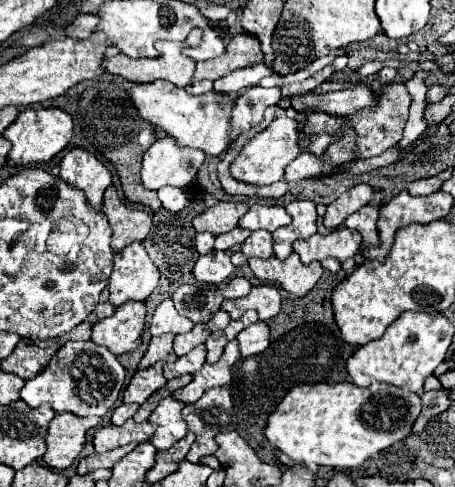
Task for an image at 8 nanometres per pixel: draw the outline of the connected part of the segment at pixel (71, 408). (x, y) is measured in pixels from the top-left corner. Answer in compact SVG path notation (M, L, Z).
M67 342L45 366L41 374L27 380L21 390L21 400L31 408L49 404L57 414L69 412L77 416L105 416L119 402L125 384L125 368L103 346L87 342Z

